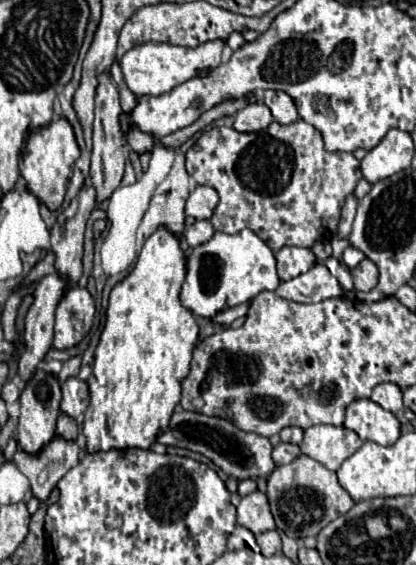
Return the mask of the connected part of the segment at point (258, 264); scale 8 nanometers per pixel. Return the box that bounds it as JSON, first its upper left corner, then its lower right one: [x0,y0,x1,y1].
[180,228,280,318]

